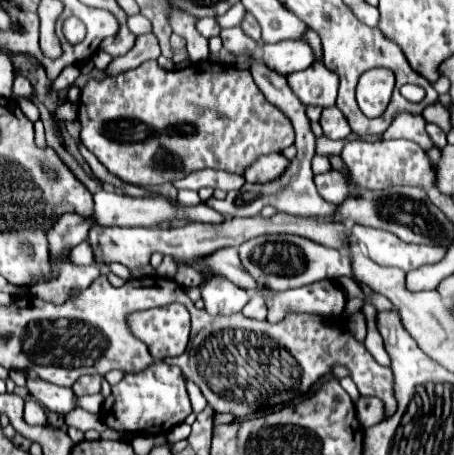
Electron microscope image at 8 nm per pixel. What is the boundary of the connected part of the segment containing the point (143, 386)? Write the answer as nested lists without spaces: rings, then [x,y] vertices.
[[[154,357],[154,363],[148,367],[148,371],[126,375],[118,385],[114,385],[110,397],[106,399],[106,407],[110,409],[102,411],[100,415],[108,427],[148,435],[166,435],[170,427],[180,425],[192,413],[186,393],[186,379],[182,377],[180,369],[166,365],[164,359],[158,357]]]

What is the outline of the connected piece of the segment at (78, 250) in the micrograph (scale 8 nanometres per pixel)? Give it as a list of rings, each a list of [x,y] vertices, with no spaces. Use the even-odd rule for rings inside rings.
[[[84,241],[72,249],[72,261],[78,265],[92,265],[94,263],[92,247],[88,247],[88,241]]]

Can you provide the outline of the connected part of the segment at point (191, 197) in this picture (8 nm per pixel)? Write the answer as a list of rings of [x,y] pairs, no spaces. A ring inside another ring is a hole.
[[[180,189],[176,199],[178,199],[180,203],[184,203],[184,205],[198,205],[198,203],[202,203],[200,197],[198,197],[198,193],[196,193],[196,191],[190,191],[190,189]]]

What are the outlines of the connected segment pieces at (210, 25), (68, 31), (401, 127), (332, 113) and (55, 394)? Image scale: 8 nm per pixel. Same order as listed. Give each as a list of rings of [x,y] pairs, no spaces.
[[[198,19],[196,27],[198,27],[198,31],[200,31],[204,37],[220,35],[220,25],[216,23],[216,19]]]
[[[70,17],[64,21],[64,35],[68,41],[82,41],[84,35],[86,35],[86,29],[84,29],[84,23]]]
[[[400,113],[394,123],[382,133],[382,141],[386,139],[408,139],[418,143],[424,151],[430,151],[434,147],[432,139],[426,133],[426,121],[422,115],[412,115],[412,113]]]
[[[326,107],[322,111],[322,117],[320,117],[320,125],[324,129],[324,135],[330,137],[330,139],[346,139],[346,135],[350,135],[350,127],[348,127],[348,121],[344,119],[344,115],[334,109],[334,107]]]
[[[26,379],[26,387],[30,395],[50,411],[66,415],[74,409],[74,393],[68,387],[56,387],[44,379]]]

